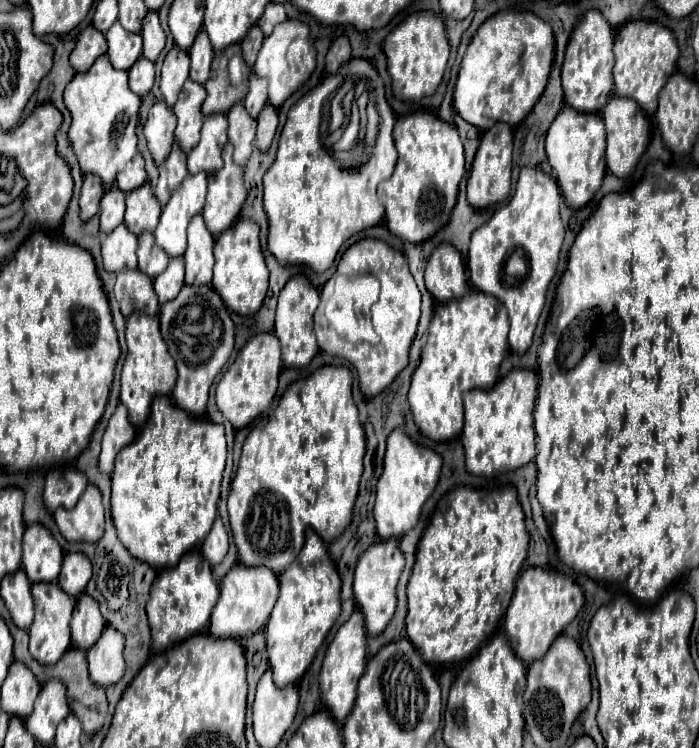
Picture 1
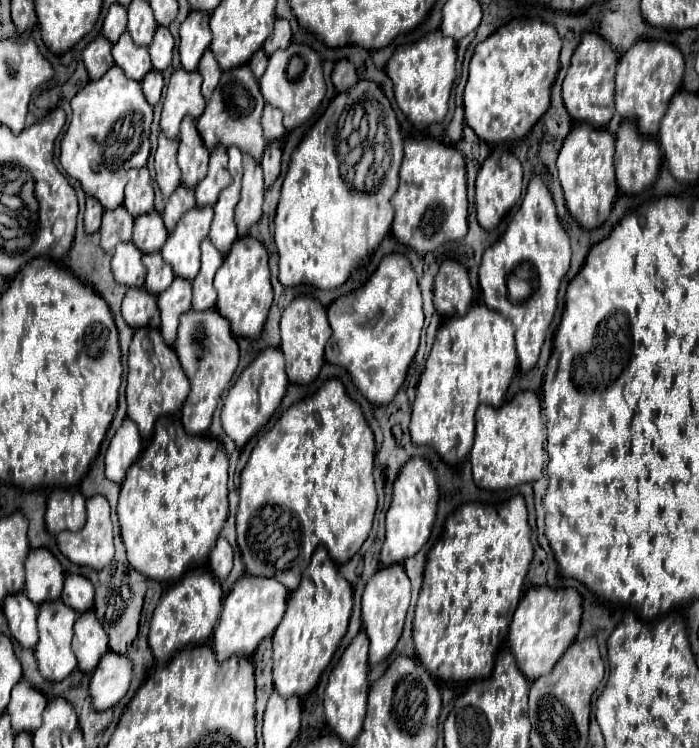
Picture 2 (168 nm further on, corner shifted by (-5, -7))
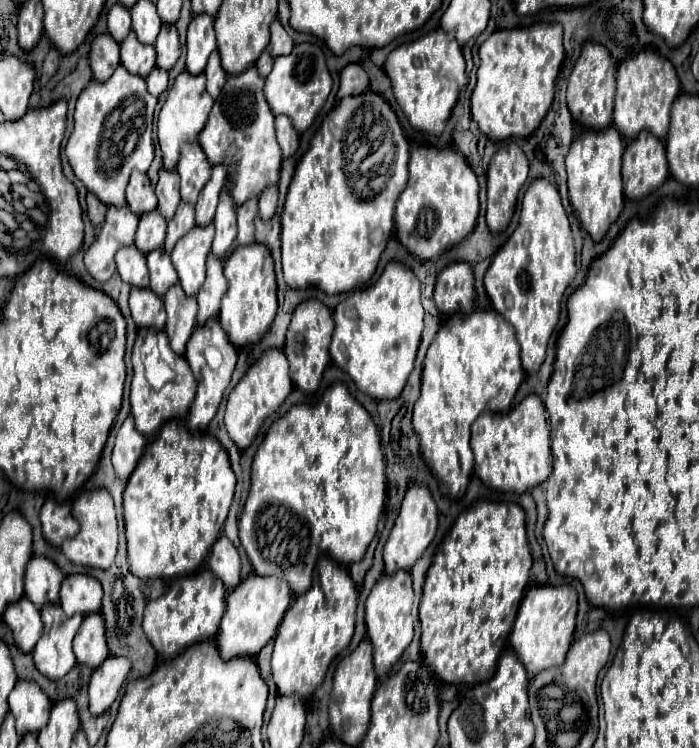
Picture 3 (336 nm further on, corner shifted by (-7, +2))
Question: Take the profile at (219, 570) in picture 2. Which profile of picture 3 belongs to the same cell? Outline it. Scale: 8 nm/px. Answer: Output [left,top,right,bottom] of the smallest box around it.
[209,534,241,590]

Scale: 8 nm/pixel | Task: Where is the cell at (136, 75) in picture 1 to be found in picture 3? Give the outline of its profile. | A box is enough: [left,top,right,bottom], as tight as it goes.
[145,68,167,96]

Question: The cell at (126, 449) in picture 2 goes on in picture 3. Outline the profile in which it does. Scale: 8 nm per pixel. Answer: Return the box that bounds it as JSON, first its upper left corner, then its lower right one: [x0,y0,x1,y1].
[113,418,145,480]

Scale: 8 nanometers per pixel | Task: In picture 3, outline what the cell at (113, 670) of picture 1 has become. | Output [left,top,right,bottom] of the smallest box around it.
[89,656,131,716]

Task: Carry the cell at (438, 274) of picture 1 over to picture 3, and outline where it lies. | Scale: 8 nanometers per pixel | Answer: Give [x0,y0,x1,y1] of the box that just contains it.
[435,262,473,314]

